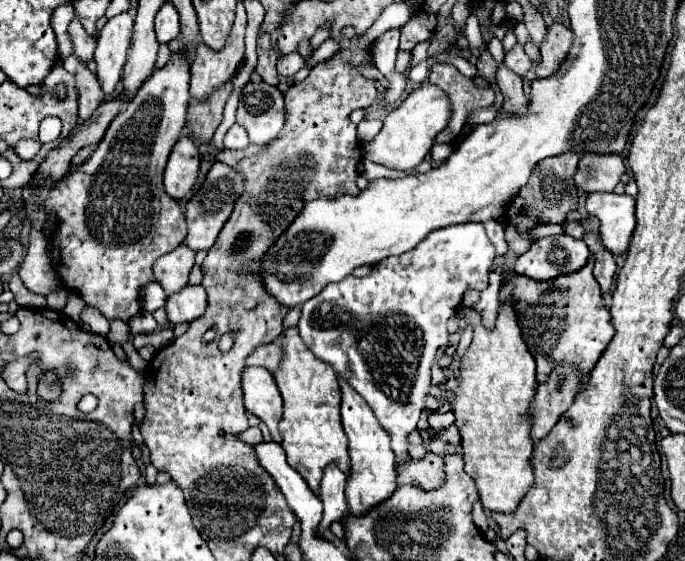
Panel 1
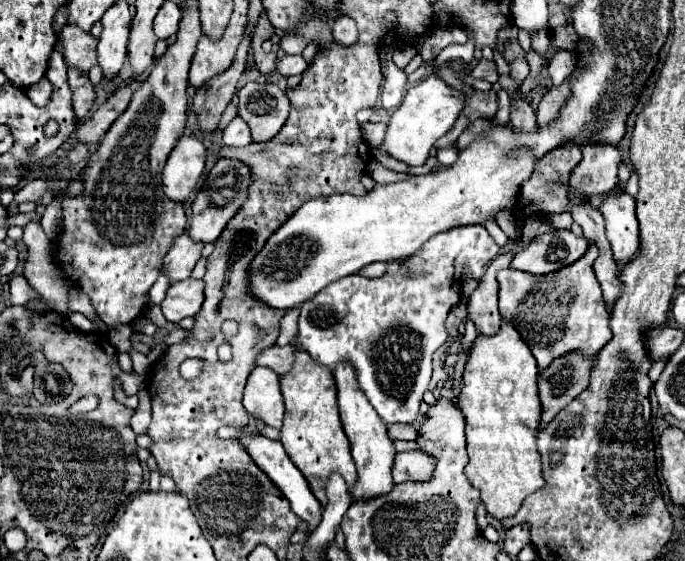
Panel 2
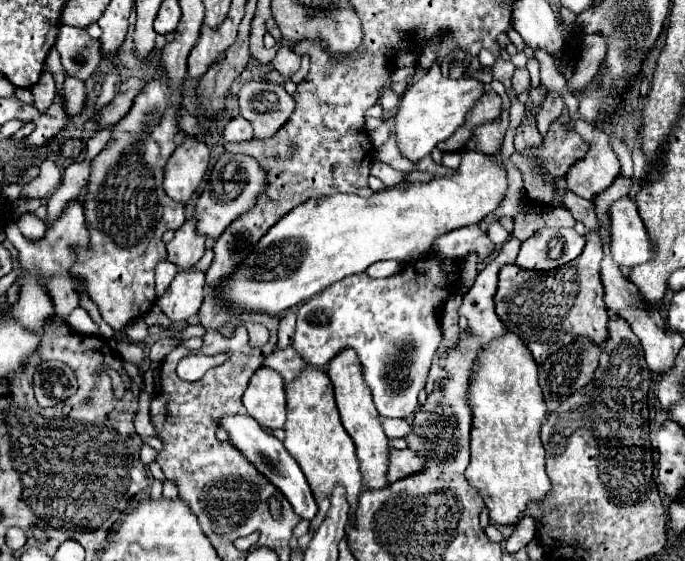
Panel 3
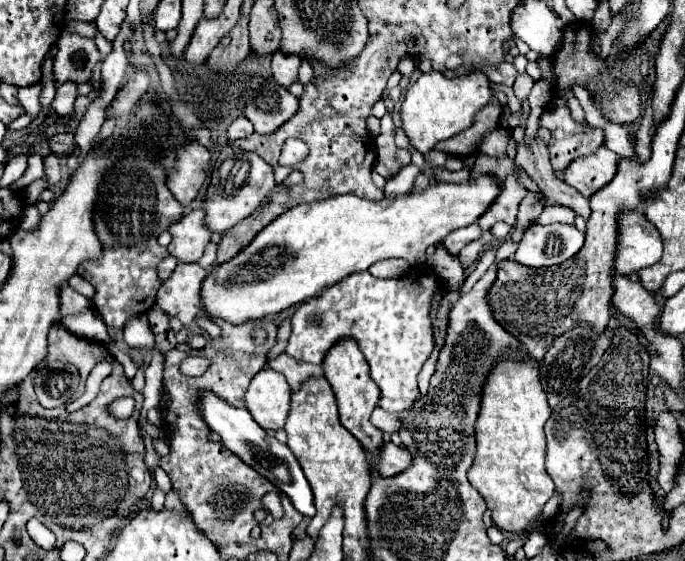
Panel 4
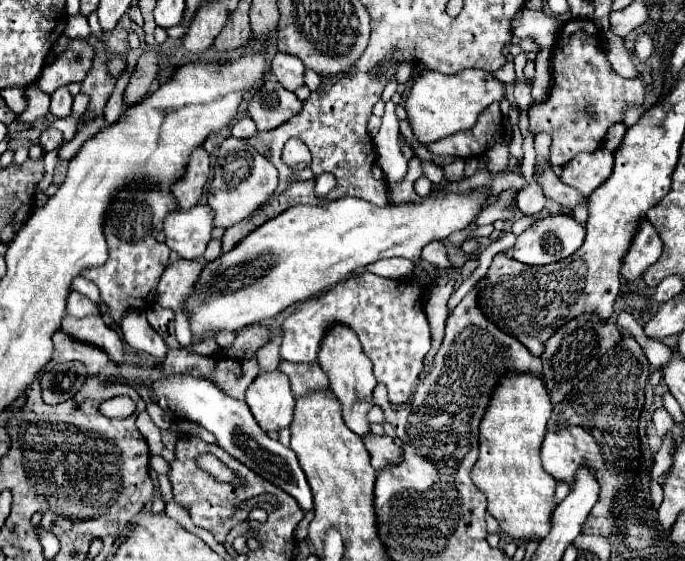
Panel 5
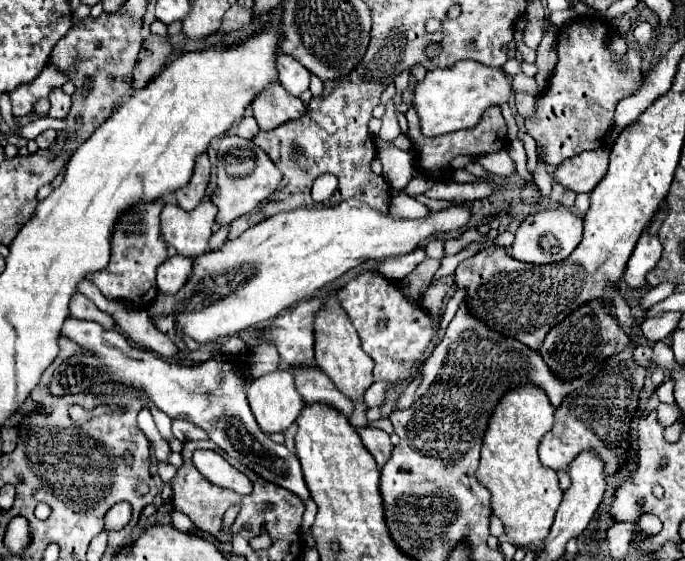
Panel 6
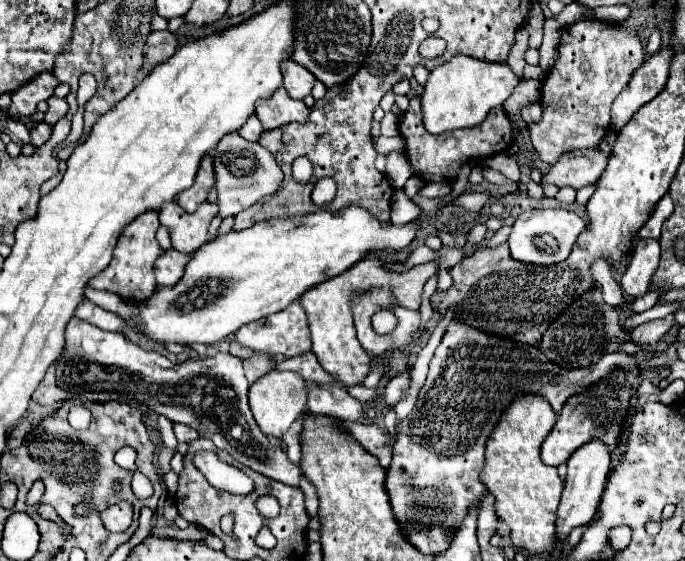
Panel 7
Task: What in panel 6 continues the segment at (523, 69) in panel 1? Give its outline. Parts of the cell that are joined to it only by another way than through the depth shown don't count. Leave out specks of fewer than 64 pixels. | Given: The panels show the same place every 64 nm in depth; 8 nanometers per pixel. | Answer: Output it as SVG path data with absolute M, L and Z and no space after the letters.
M516 92L516 110L524 118L528 118L530 112L534 110L534 102L536 102L536 98L532 94L528 94L528 92Z

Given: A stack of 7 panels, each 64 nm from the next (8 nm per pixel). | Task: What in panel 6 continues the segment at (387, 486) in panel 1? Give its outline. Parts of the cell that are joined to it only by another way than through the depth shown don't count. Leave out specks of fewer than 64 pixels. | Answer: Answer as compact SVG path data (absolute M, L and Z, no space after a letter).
M334 290L326 292L324 296L330 296L330 304L326 308L322 308L318 314L316 314L316 322L314 322L314 328L316 328L316 364L318 368L330 376L330 380L336 384L336 388L348 398L354 402L354 412L350 414L348 422L354 426L354 428L364 428L368 424L366 420L366 402L364 402L364 392L372 386L372 358L362 350L360 346L360 338L356 334L356 328L352 326L352 322L348 322L348 316L344 316L344 310L338 306L336 298L334 298Z

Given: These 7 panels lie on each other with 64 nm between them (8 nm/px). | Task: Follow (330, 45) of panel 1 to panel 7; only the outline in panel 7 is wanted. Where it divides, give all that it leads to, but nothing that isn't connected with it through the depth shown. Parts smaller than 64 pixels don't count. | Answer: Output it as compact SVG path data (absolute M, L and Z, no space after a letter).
M292 58L282 60L282 76L286 92L296 100L304 100L304 96L312 92L312 86L316 82L314 74L308 72L304 66L296 64Z

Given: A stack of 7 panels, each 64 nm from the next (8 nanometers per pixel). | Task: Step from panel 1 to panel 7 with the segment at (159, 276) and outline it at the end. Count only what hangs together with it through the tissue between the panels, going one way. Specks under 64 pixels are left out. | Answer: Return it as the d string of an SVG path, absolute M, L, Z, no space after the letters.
M176 202L160 208L160 224L168 228L174 250L182 254L194 254L202 244L208 242L210 220L218 214L216 204L204 202L196 212L184 212Z

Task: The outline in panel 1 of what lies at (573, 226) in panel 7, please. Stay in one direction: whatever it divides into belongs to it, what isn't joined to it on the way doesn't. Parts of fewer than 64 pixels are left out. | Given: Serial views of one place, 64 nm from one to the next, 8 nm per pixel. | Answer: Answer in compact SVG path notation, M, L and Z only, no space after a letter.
M568 234L538 238L528 252L516 260L516 274L532 280L554 280L562 274L578 272L588 264L590 252L584 240L576 240Z

